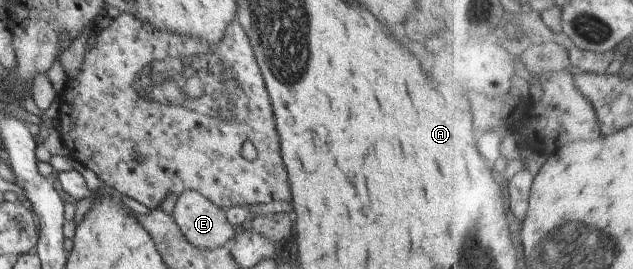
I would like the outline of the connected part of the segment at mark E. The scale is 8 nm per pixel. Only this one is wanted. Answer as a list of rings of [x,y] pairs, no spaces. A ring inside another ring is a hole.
[[[183,190],[173,206],[172,220],[186,242],[199,249],[214,250],[235,238],[225,211],[195,190]]]

